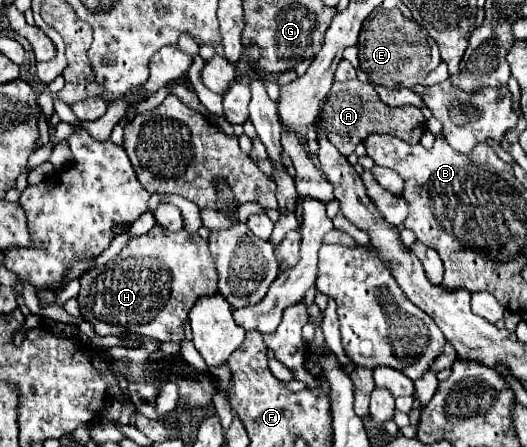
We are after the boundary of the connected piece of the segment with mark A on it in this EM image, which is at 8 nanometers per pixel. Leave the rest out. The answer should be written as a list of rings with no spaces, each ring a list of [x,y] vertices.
[[[351,79],[343,83],[333,83],[329,95],[321,103],[321,111],[317,115],[317,127],[321,127],[327,135],[327,139],[339,149],[341,155],[351,155],[355,151],[355,145],[365,139],[369,133],[387,133],[403,139],[409,145],[417,145],[421,135],[427,131],[427,121],[421,113],[421,109],[413,105],[403,107],[389,107],[385,105],[373,85],[367,79]]]

